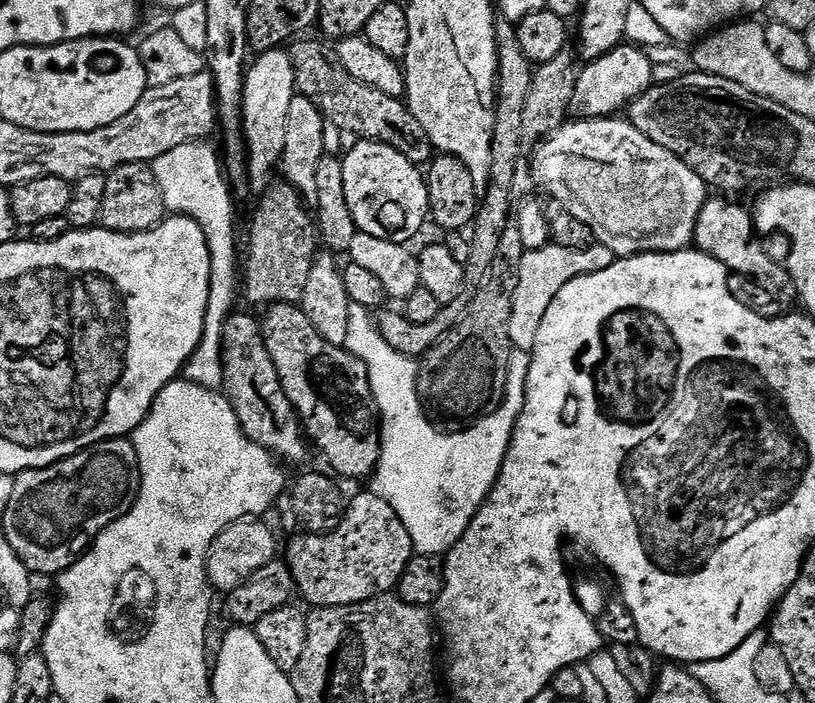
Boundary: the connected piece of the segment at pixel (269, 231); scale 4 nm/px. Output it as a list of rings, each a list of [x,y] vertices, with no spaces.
[[[273,182],[269,184],[267,190],[259,197],[259,200],[260,202],[256,206],[256,214],[252,218],[252,225],[248,228],[248,261],[246,261],[245,264],[243,261],[242,264],[243,291],[248,291],[248,300],[252,304],[264,304],[263,306],[271,306],[273,304],[299,305],[302,294],[306,290],[306,282],[310,279],[312,263],[316,260],[318,255],[318,247],[316,248],[316,240],[318,244],[318,225],[313,218],[313,215],[310,213],[309,205],[293,184],[287,182]]]

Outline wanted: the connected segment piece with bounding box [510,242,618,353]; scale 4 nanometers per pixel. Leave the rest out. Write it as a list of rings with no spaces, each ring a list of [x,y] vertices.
[[[550,242],[546,247],[524,253],[518,274],[512,285],[512,309],[510,310],[510,342],[518,352],[531,353],[534,342],[538,342],[538,330],[542,327],[542,318],[550,310],[550,302],[558,298],[558,290],[574,278],[606,270],[618,258],[608,247],[595,243],[584,250],[564,248]]]

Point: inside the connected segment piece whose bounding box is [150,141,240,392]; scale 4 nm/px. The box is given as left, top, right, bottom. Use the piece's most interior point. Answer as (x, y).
(192, 179)

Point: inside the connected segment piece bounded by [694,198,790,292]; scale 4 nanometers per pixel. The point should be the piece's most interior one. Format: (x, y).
(725, 231)

